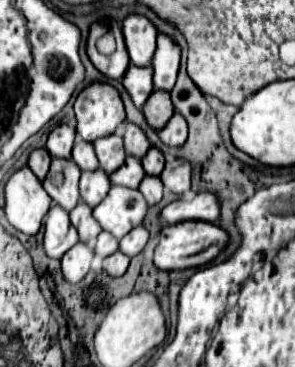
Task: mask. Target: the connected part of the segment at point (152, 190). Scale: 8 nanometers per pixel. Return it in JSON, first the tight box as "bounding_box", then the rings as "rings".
{"bounding_box":[138,177,162,205],"rings":[[[144,177],[144,181],[140,183],[138,189],[144,195],[144,199],[148,201],[148,205],[156,205],[162,199],[162,181],[160,181],[160,177]]]}

